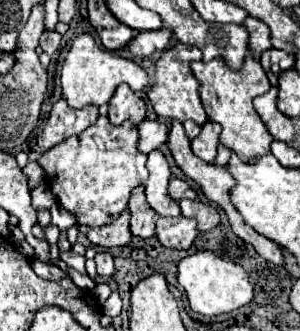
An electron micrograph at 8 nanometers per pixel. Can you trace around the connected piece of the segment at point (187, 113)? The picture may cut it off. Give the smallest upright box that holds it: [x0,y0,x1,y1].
[150,43,208,125]

